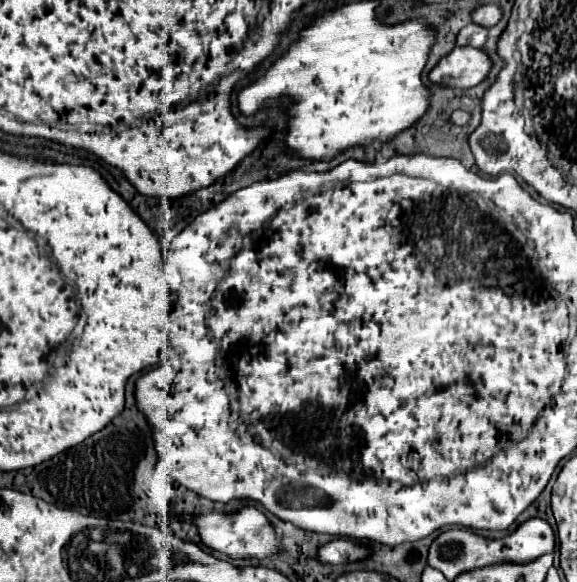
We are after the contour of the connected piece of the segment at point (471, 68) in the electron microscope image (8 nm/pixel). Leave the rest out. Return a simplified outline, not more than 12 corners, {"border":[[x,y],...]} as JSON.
{"border":[[454,46],[428,74],[444,88],[472,88],[490,72],[484,50]]}

